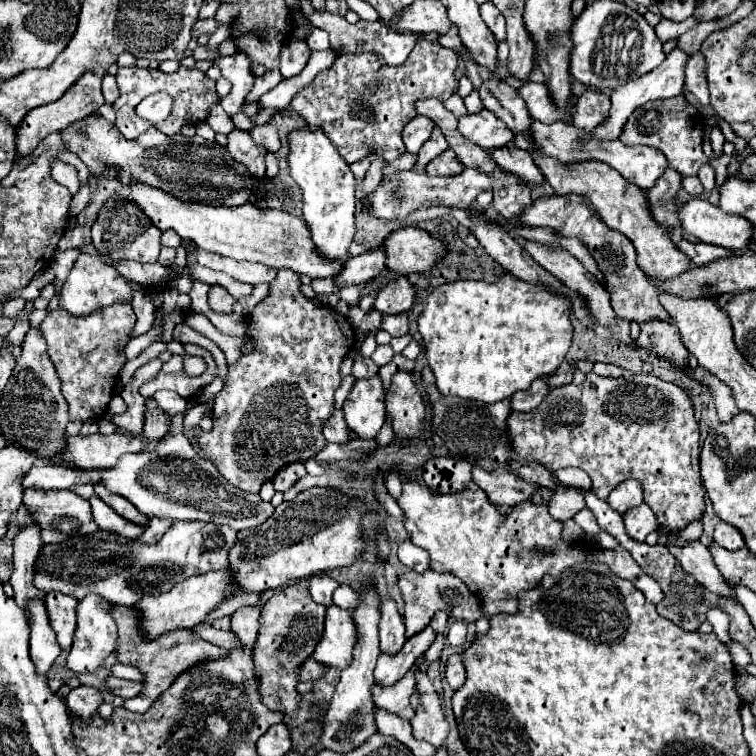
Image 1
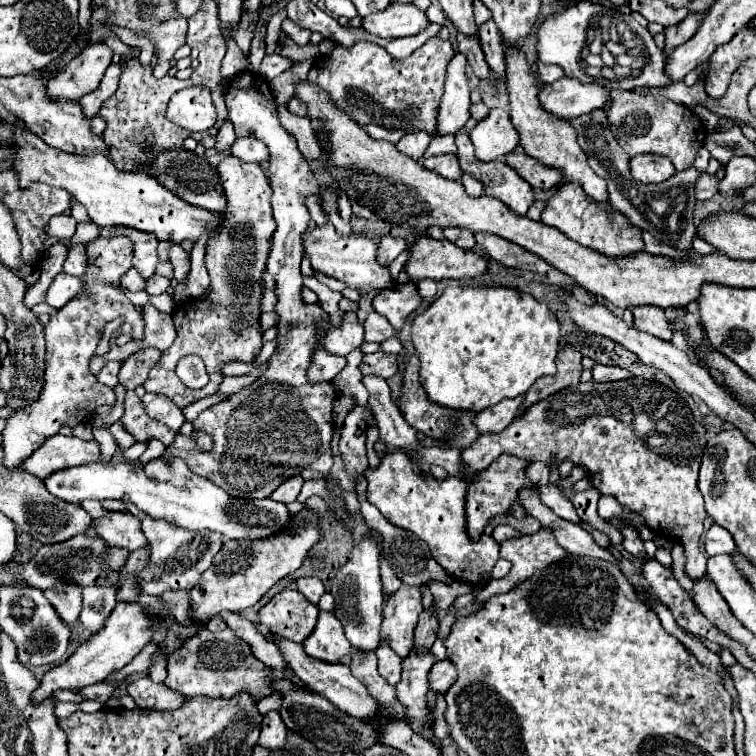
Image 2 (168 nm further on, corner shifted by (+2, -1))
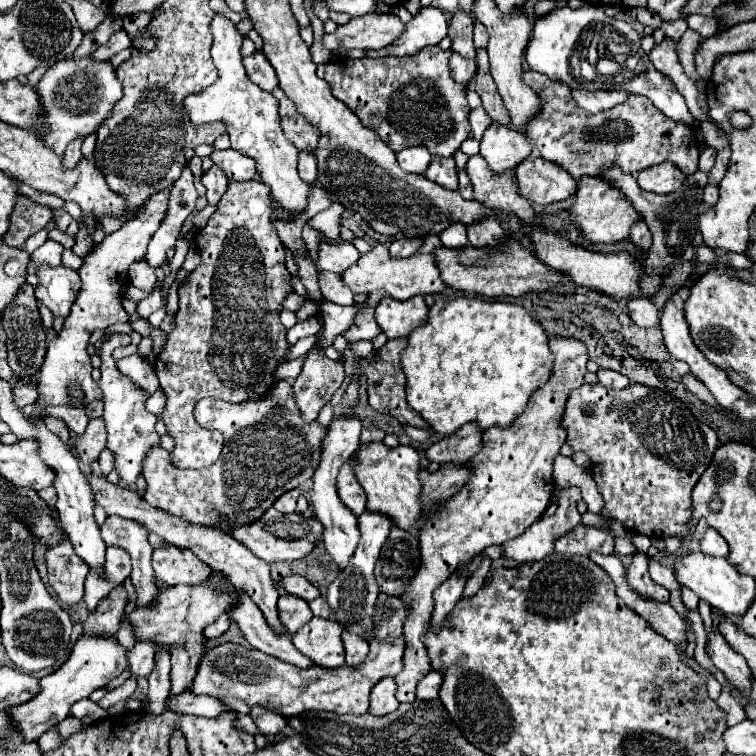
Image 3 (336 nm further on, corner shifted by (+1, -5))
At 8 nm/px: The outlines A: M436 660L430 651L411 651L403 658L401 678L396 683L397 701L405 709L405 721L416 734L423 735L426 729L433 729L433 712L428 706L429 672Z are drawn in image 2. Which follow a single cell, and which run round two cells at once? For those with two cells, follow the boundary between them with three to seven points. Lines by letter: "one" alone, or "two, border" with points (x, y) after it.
A: one

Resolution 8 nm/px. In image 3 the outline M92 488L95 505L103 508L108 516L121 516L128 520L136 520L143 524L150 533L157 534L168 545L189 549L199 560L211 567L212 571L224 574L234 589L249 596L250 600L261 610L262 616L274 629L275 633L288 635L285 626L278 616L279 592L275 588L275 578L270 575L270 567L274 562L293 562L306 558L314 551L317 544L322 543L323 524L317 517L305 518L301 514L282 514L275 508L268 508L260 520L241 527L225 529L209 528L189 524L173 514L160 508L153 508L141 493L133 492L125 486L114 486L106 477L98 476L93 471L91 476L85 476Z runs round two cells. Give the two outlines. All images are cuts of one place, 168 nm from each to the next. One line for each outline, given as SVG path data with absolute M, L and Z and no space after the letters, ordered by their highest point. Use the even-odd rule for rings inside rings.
M94 471L91 476L85 476L85 478L89 487L92 488L95 505L103 508L107 517L115 515L128 518L128 520L136 520L139 524L143 524L150 533L157 534L167 540L168 545L189 549L199 560L210 566L212 571L222 572L239 593L249 596L250 600L253 600L253 603L261 610L266 624L269 624L275 633L288 635L278 616L278 598L280 595L275 588L276 580L270 575L271 566L250 552L249 548L237 542L234 536L227 534L225 529L189 524L189 522L185 522L185 520L179 519L165 510L153 508L143 499L141 493L133 492L123 485L114 486L106 480L106 477L98 476Z
M268 508L260 520L246 526L227 527L225 531L234 536L237 542L249 548L255 556L272 566L274 562L293 562L306 558L317 544L322 543L324 528L317 517L305 518L295 513L282 514L275 508Z

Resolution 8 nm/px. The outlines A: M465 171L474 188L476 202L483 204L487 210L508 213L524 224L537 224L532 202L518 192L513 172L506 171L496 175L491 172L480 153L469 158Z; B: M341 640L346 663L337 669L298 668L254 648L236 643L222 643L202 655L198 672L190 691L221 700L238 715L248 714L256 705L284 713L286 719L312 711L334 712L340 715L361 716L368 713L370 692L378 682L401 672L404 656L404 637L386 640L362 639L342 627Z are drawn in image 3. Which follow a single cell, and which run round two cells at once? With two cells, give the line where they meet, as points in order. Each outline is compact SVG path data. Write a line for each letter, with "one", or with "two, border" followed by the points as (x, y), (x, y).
A: one
B: two, border (370, 641), (368, 652), (361, 663), (355, 666), (349, 666), (345, 663)

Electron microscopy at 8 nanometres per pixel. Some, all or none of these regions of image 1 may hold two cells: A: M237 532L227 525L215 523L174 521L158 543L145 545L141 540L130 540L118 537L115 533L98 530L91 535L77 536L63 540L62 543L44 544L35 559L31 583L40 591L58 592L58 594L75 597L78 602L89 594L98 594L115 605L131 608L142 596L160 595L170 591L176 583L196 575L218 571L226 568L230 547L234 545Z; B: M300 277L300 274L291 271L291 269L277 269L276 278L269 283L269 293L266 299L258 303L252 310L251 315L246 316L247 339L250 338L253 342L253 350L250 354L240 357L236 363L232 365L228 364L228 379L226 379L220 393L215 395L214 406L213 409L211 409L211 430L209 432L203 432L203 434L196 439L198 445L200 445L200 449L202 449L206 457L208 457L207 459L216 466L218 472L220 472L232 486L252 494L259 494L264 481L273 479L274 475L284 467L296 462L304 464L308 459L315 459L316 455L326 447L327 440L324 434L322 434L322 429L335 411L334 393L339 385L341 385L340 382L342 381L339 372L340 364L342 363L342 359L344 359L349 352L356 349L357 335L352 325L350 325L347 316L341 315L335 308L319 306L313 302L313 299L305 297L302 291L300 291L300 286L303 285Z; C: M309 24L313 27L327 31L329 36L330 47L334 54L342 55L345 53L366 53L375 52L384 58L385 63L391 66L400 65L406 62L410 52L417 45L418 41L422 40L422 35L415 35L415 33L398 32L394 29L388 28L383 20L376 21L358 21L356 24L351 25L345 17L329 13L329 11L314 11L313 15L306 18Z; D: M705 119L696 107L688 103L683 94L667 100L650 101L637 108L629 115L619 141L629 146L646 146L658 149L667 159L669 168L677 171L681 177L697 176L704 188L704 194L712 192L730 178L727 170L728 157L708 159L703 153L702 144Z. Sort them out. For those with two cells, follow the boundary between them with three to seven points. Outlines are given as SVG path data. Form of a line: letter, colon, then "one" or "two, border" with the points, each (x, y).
A: one
B: one
C: one
D: two, border (697, 175), (699, 168), (707, 162), (714, 171), (714, 182), (717, 185)

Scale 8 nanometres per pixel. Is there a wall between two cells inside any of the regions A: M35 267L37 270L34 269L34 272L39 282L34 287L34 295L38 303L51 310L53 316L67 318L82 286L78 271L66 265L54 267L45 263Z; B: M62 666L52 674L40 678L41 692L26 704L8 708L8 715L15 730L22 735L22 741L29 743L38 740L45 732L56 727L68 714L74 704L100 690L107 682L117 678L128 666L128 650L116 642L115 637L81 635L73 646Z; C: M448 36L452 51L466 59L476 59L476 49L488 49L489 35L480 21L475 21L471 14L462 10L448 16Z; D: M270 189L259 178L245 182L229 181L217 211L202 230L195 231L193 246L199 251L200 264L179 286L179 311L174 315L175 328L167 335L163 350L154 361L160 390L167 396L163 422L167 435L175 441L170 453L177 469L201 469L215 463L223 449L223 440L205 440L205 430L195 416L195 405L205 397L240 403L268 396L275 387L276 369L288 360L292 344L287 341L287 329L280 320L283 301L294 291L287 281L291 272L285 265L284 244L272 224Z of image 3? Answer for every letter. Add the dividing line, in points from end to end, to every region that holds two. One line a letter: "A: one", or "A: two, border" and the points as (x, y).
A: one
B: one
C: two, border (476, 21), (473, 24), (473, 44), (475, 49)
D: one

